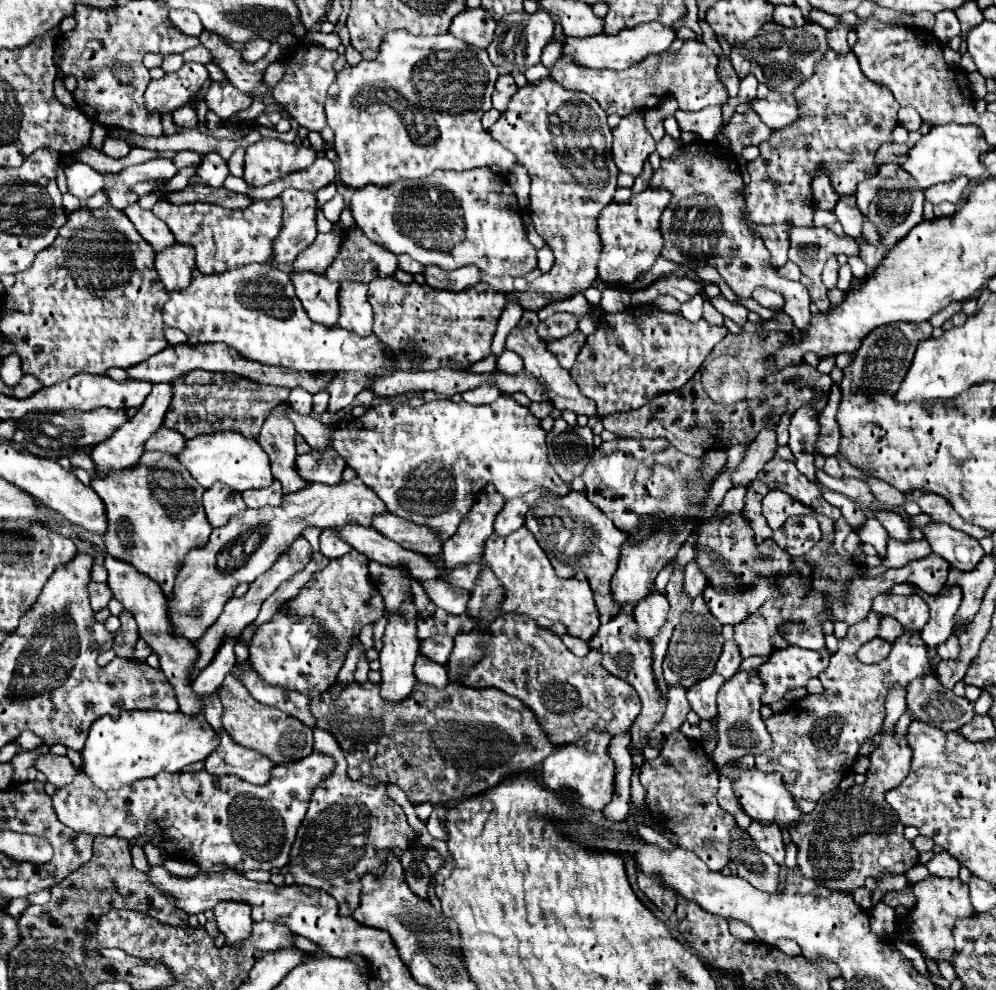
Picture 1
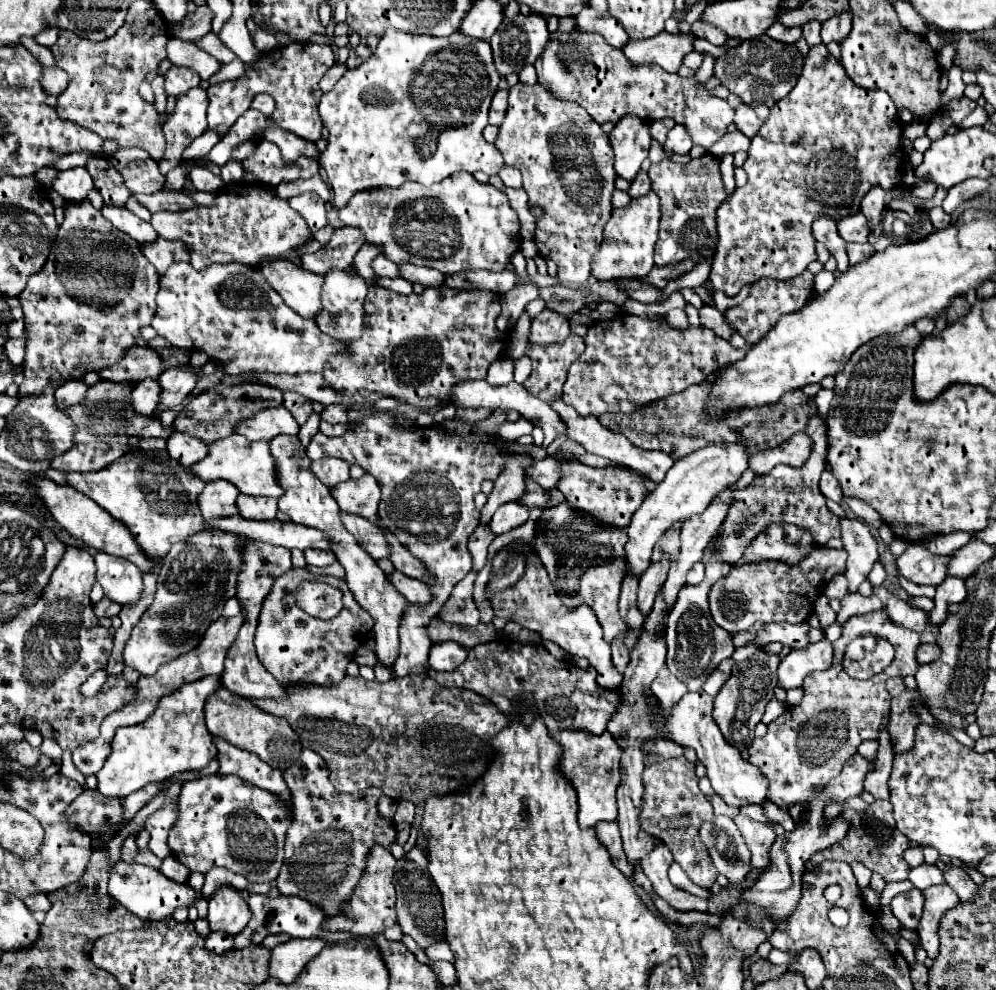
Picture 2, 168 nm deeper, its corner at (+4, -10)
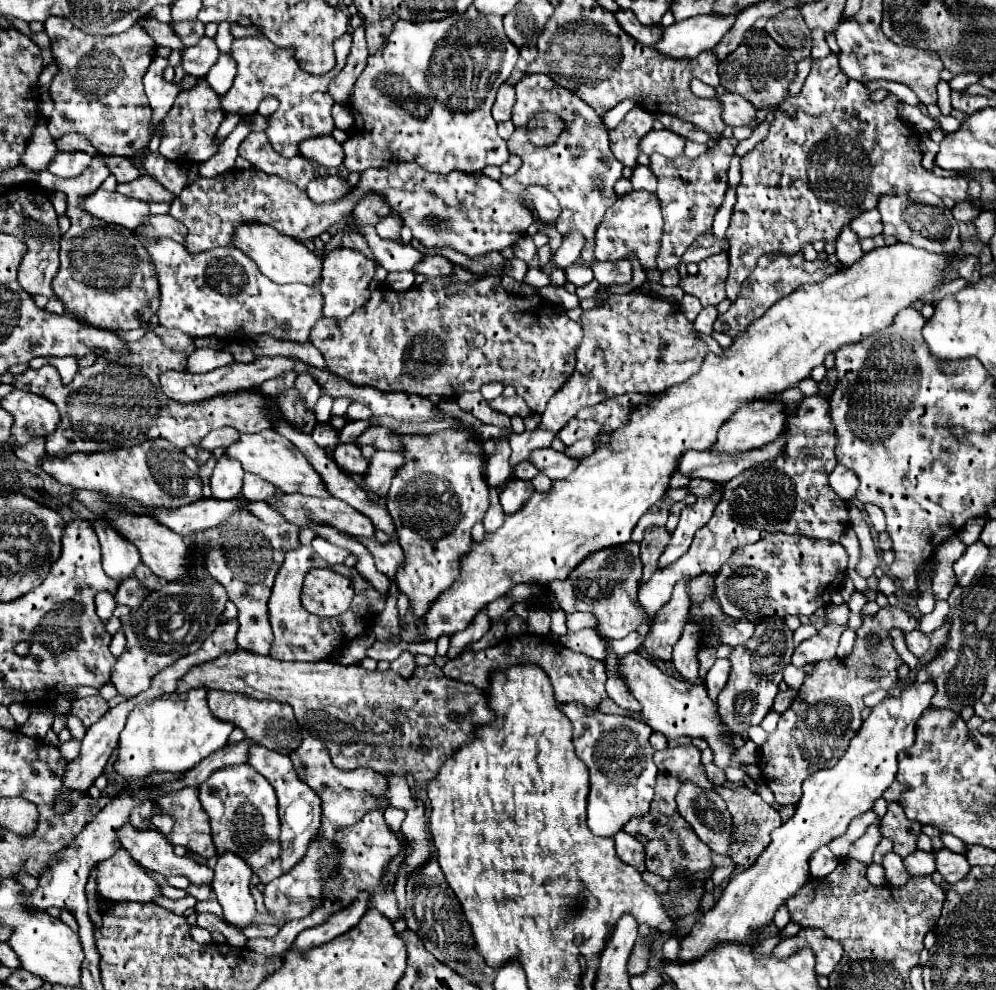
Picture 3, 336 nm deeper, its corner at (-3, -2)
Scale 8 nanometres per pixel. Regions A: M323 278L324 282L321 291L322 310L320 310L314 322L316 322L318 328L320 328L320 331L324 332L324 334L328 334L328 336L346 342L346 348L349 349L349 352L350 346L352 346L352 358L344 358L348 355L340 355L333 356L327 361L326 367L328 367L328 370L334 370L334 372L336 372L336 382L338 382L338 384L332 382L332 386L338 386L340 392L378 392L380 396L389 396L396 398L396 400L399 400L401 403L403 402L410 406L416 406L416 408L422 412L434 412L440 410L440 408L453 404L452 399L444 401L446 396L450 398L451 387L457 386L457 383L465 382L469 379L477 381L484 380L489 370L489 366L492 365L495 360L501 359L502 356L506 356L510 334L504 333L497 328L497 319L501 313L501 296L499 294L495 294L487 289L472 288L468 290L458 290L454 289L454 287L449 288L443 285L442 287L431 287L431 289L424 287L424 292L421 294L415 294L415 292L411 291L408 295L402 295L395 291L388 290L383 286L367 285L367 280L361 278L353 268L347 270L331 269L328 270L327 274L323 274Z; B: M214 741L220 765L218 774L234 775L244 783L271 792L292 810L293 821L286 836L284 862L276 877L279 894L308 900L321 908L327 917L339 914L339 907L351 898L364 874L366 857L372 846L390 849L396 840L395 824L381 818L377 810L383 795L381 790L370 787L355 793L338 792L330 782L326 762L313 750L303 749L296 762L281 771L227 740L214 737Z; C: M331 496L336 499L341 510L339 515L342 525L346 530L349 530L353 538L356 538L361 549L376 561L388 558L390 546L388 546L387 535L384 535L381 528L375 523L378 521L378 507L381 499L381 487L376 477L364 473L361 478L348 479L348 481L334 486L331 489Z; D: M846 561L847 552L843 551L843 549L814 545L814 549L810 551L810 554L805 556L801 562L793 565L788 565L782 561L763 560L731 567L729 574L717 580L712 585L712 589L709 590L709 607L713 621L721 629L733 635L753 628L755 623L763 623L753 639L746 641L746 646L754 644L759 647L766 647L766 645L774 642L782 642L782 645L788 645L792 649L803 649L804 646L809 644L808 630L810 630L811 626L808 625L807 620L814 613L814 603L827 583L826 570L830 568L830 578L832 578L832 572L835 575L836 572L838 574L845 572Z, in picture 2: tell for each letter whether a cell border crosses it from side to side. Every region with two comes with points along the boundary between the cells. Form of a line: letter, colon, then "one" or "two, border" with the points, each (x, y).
A: two, border (369, 286), (362, 304), (363, 323), (360, 336), (349, 339), (346, 342)
B: two, border (283, 771), (282, 776), (290, 795), (292, 809)
C: two, border (341, 511), (360, 515), (374, 523)
D: two, border (806, 622), (790, 623), (776, 621), (763, 624)

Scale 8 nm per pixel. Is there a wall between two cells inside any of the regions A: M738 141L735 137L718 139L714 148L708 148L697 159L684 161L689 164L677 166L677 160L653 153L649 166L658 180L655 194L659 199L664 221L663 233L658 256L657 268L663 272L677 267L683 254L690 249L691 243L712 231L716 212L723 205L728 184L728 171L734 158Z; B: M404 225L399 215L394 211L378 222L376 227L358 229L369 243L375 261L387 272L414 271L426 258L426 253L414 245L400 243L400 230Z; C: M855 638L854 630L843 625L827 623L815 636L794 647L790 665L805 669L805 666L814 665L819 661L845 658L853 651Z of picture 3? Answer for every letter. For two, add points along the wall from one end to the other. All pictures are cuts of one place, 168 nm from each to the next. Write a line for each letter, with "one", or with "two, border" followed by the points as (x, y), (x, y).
A: one
B: two, border (376, 227), (375, 231), (381, 237), (399, 241)
C: two, border (846, 629), (838, 638), (839, 642), (834, 653), (836, 656)

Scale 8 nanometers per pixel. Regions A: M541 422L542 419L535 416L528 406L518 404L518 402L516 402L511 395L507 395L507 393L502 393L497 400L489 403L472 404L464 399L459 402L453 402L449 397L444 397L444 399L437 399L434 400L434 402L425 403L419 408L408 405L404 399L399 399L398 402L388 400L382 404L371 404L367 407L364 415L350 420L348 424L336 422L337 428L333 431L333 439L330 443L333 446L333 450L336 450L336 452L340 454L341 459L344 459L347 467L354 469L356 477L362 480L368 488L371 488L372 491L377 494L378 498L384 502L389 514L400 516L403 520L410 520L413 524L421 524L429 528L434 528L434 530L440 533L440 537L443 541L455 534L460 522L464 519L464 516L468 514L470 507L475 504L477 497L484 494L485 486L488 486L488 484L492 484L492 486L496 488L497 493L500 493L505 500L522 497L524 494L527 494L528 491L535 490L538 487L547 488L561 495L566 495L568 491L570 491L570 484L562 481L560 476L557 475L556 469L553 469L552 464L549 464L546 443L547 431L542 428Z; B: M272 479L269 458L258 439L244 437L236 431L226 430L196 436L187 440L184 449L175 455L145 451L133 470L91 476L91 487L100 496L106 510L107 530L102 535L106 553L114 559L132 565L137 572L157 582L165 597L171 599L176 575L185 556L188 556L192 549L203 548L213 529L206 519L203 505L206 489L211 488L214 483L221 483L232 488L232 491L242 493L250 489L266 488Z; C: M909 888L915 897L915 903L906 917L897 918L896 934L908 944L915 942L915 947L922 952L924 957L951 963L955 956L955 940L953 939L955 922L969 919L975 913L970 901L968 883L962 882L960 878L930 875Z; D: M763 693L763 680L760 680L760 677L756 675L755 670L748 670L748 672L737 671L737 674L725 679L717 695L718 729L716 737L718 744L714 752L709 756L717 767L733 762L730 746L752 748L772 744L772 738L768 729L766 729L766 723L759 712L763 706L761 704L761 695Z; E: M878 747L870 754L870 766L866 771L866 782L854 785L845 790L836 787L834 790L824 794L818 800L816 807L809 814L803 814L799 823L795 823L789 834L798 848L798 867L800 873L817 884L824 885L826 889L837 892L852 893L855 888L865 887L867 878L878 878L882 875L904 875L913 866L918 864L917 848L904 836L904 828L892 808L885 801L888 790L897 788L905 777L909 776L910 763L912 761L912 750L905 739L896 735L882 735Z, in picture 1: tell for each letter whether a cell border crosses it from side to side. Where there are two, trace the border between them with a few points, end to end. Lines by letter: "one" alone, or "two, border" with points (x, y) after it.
A: one
B: two, border (175, 455), (189, 474), (205, 489)
C: one
D: one
E: one

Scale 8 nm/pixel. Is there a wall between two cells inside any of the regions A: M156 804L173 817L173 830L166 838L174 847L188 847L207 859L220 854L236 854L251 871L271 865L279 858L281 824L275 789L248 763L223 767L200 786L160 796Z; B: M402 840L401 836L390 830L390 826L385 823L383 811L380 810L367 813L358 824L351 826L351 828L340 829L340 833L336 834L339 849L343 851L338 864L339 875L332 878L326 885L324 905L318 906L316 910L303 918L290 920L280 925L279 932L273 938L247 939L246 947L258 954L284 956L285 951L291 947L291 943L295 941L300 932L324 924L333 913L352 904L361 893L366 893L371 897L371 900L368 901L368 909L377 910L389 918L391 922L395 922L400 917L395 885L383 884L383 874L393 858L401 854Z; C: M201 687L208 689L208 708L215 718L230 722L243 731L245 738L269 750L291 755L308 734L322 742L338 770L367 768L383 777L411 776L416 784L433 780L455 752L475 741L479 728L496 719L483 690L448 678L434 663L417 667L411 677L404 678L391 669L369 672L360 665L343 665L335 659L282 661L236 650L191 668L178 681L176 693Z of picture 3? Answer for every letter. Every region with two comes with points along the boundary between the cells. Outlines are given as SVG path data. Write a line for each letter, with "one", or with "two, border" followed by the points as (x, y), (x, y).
A: two, border (198, 787), (196, 791), (198, 802), (207, 817), (211, 844), (216, 854)
B: one
C: two, border (208, 689), (223, 689), (257, 699), (285, 702), (305, 733)

